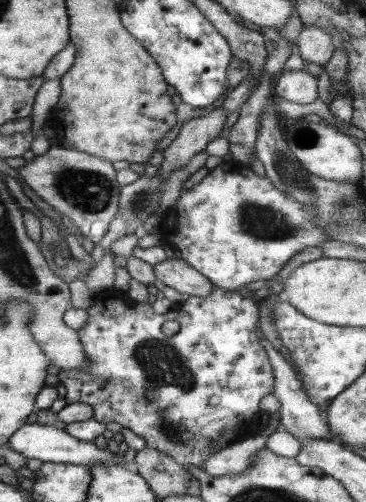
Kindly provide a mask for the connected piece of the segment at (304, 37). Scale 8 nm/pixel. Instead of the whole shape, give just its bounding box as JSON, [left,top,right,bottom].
[297,26,336,67]

